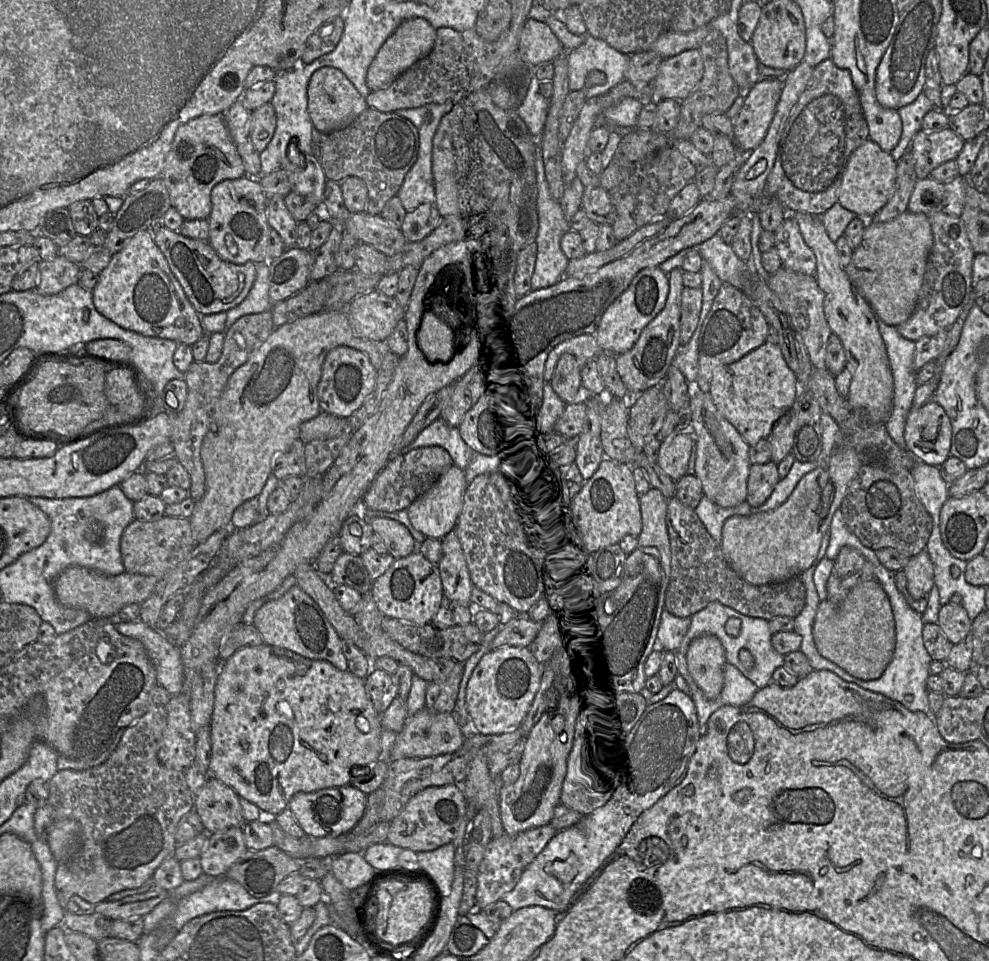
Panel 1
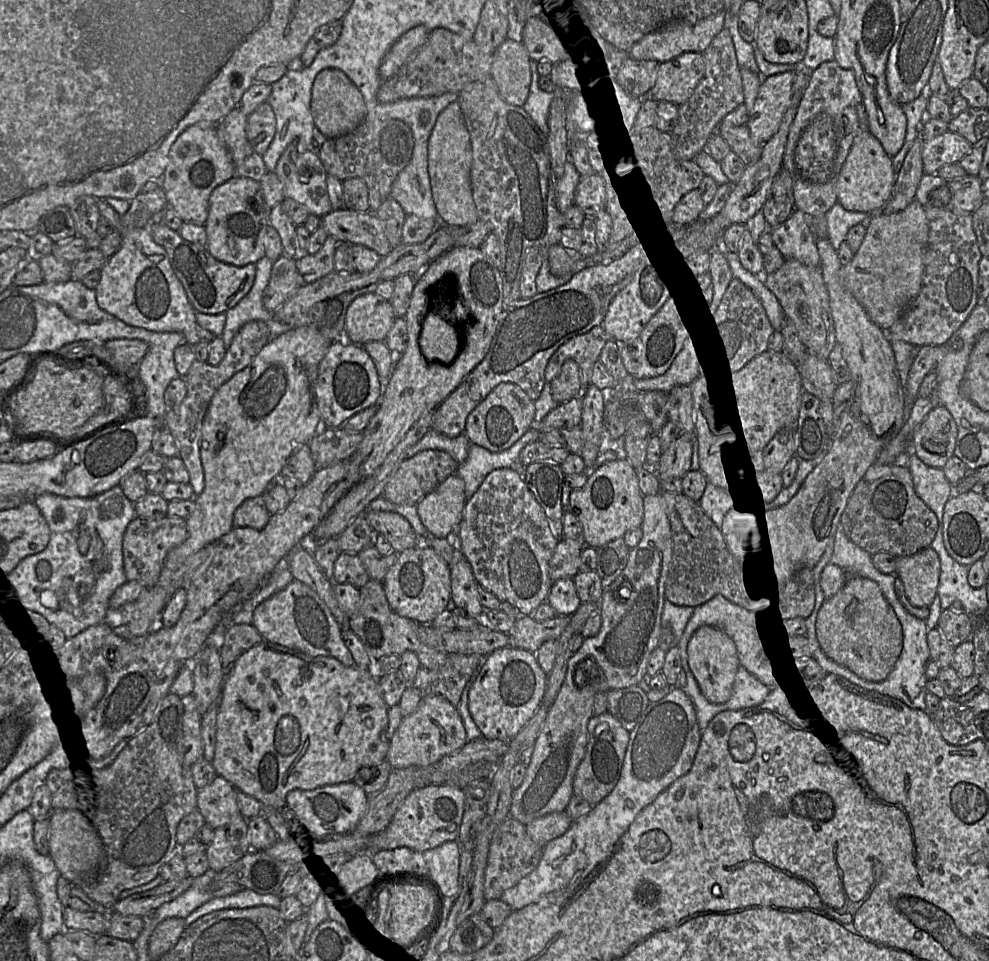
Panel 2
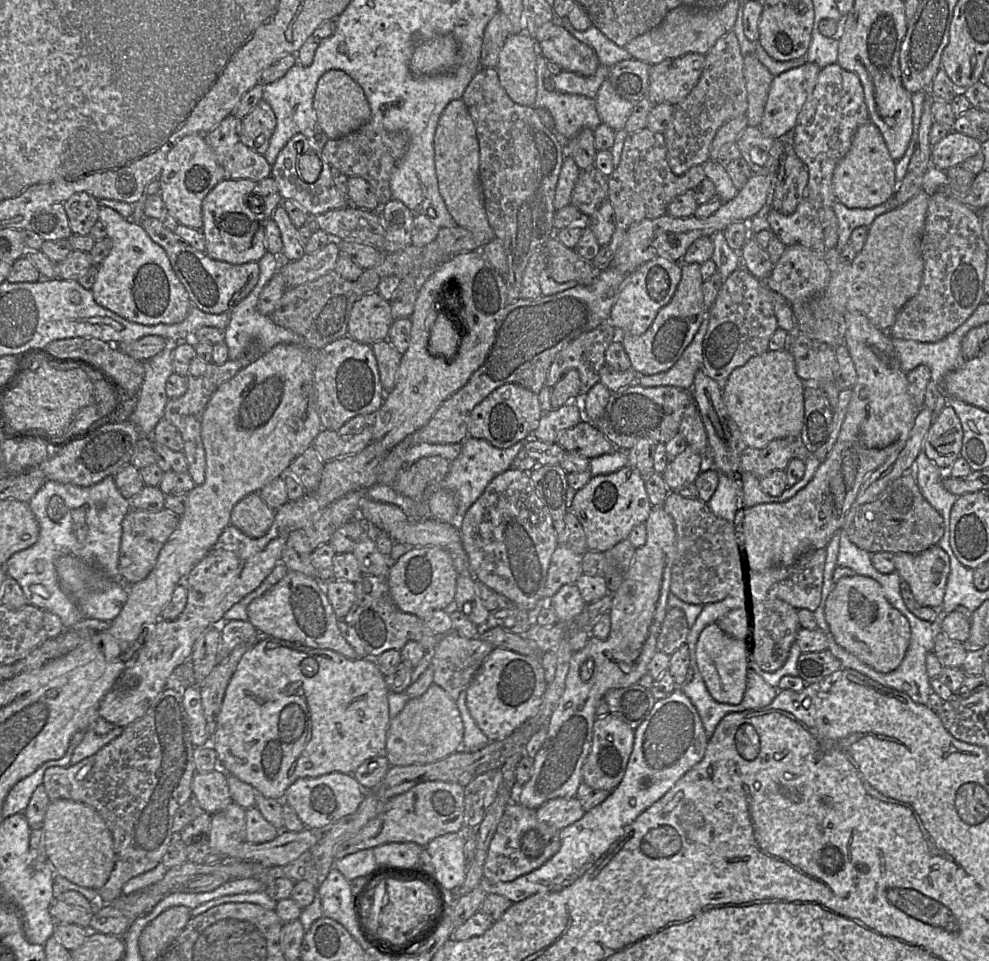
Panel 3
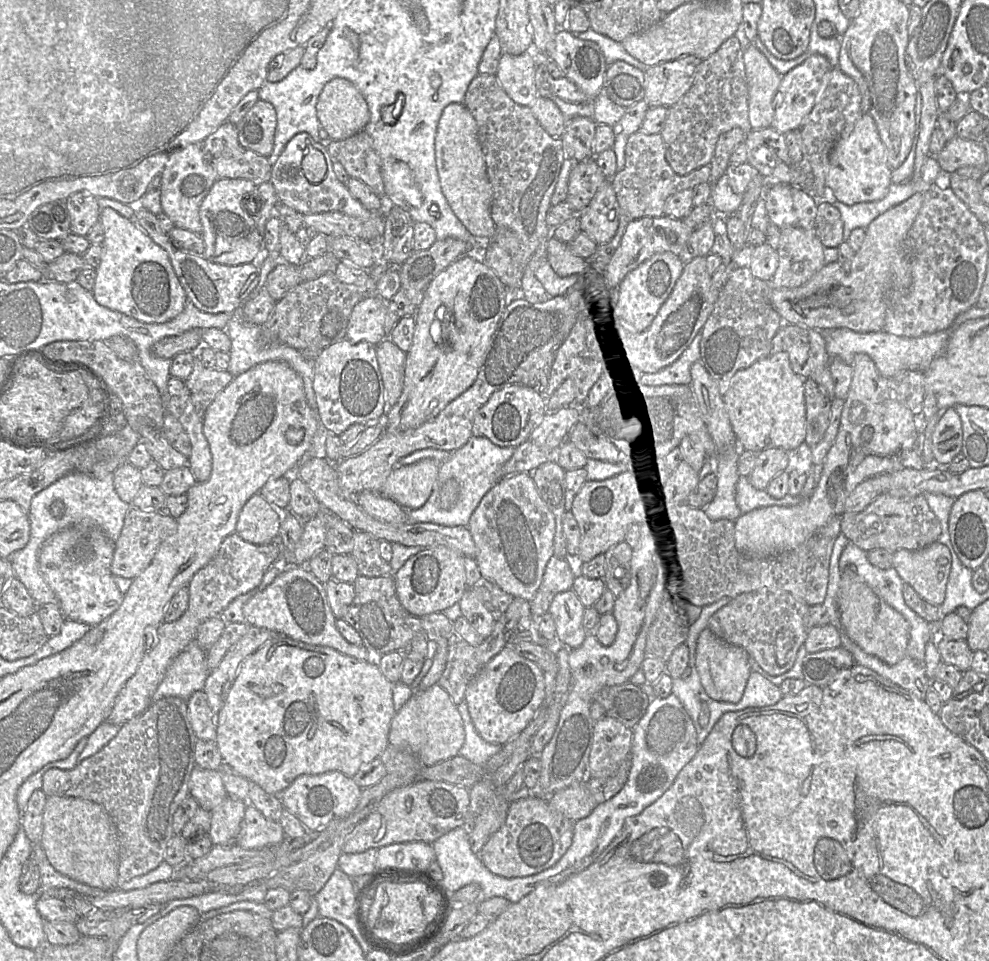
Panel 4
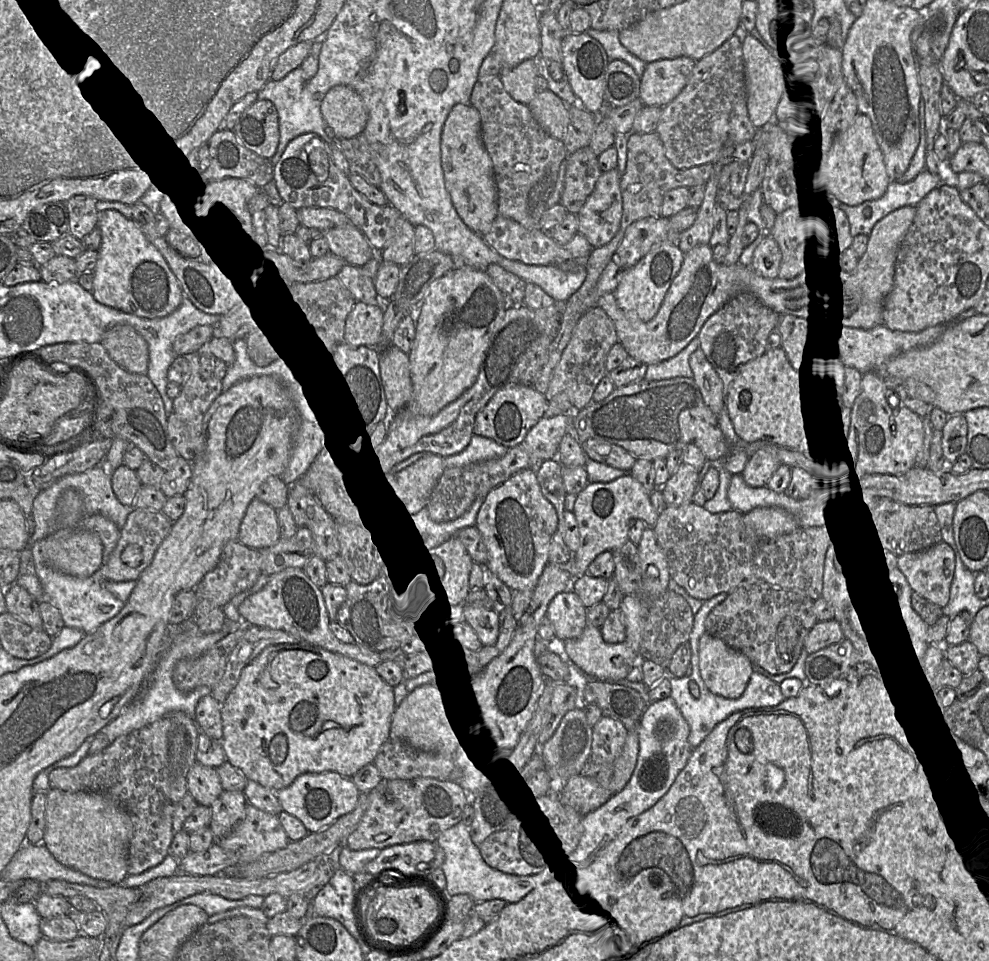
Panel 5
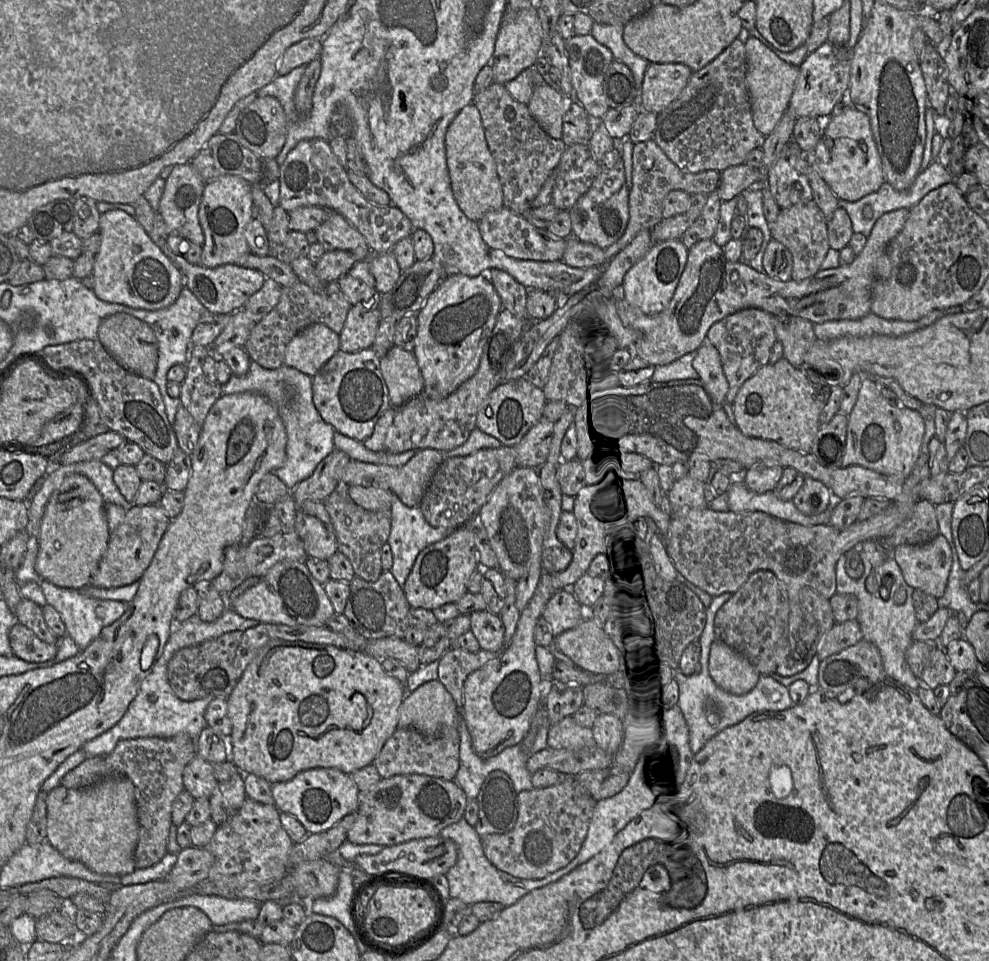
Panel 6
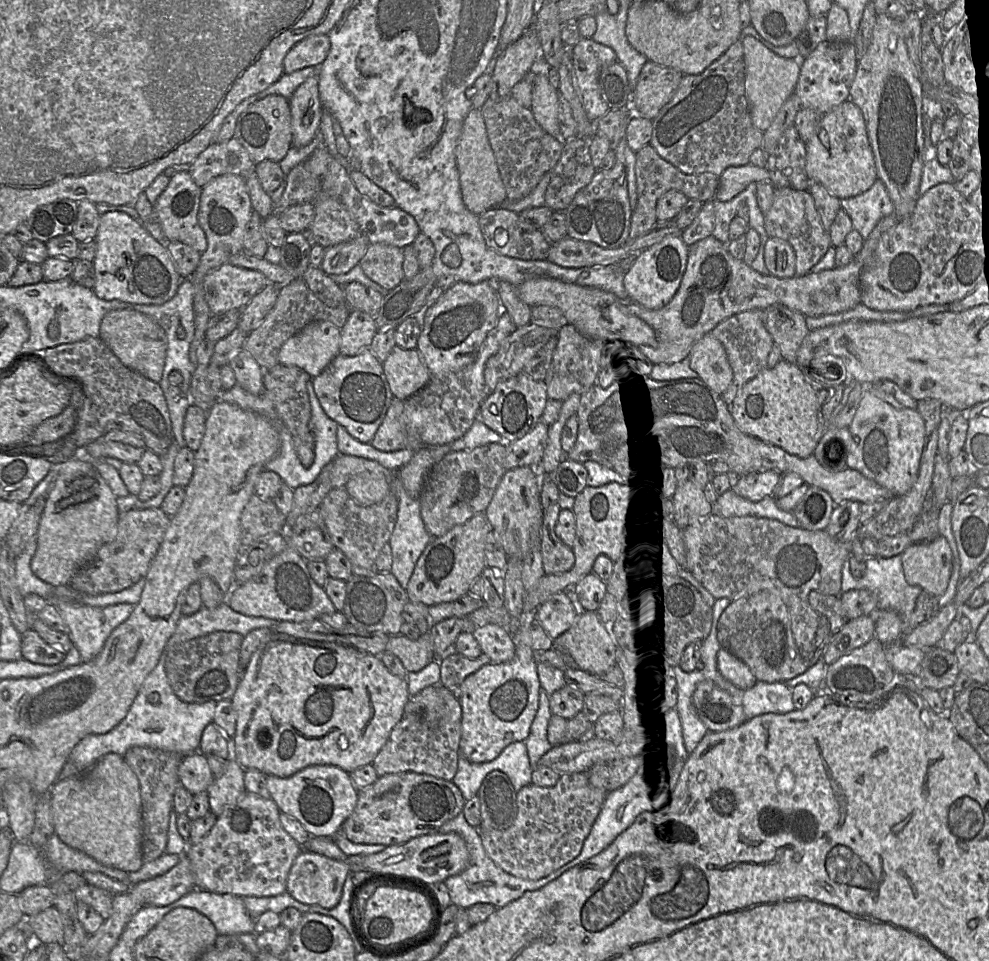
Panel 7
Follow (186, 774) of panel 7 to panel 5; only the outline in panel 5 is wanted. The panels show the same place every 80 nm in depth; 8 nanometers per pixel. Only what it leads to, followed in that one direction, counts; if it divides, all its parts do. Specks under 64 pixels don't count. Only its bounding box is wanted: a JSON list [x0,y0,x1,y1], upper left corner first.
[187,762,224,807]

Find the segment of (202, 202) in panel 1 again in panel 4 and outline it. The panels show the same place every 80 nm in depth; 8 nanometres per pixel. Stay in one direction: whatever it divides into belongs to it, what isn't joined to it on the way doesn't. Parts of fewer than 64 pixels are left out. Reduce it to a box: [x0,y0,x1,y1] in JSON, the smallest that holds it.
[160,144,218,236]

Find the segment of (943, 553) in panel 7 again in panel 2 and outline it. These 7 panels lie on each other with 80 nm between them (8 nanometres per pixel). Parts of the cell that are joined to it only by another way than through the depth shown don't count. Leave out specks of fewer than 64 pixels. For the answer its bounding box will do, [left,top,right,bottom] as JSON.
[895,547,940,608]

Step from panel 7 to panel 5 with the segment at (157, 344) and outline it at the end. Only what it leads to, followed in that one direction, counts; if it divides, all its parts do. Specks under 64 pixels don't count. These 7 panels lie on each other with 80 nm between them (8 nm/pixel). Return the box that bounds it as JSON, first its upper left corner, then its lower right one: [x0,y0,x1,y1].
[100,325,148,374]

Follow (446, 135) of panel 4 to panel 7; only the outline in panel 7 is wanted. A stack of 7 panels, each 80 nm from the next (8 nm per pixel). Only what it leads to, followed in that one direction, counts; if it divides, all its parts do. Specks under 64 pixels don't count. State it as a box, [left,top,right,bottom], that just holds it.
[456,108,506,216]

